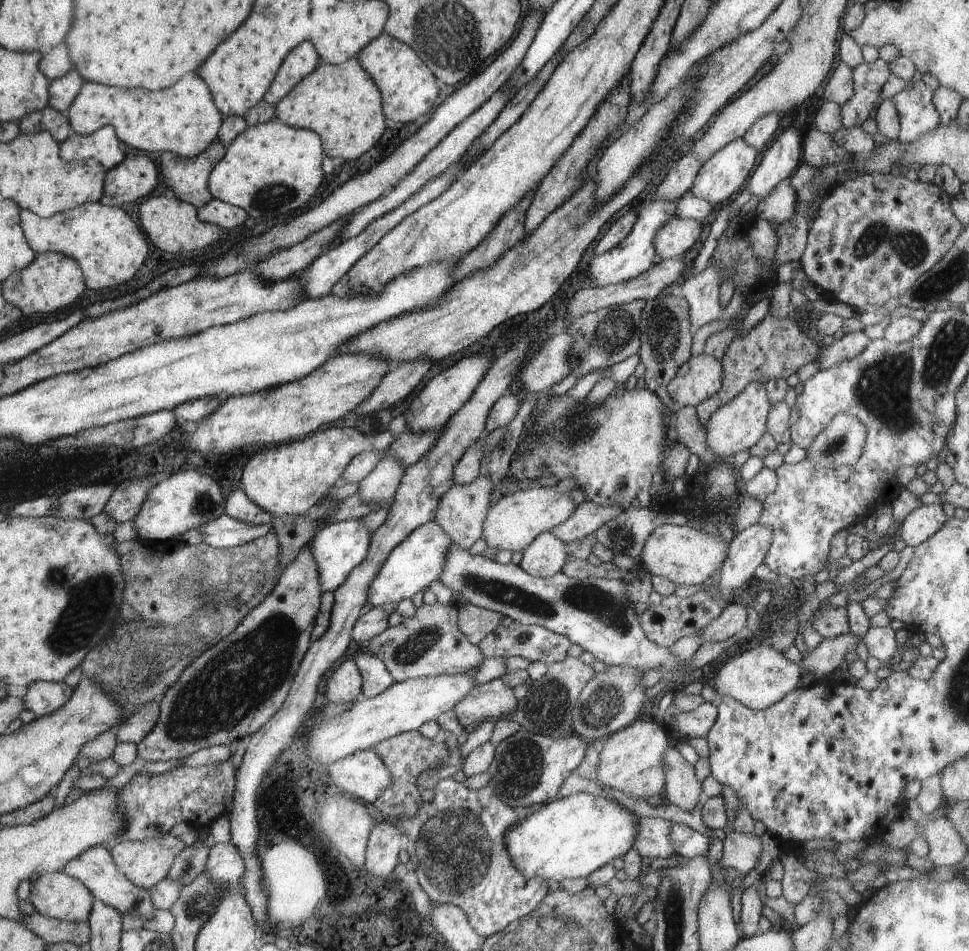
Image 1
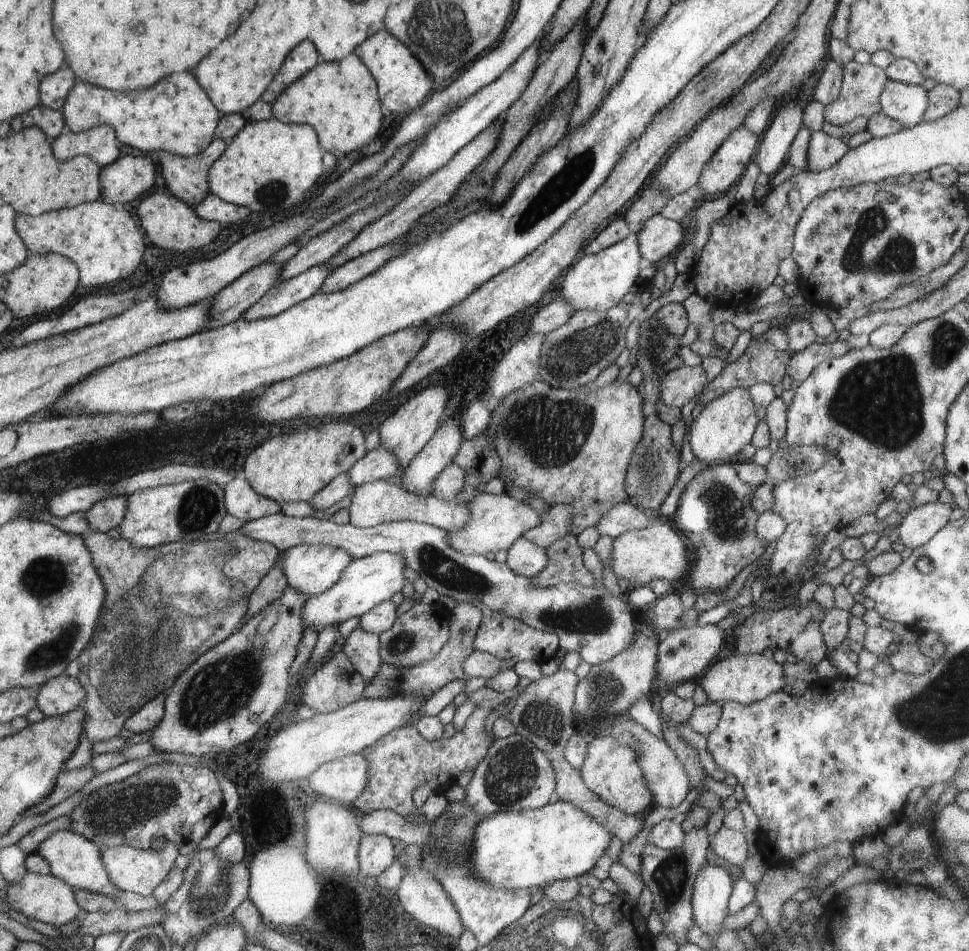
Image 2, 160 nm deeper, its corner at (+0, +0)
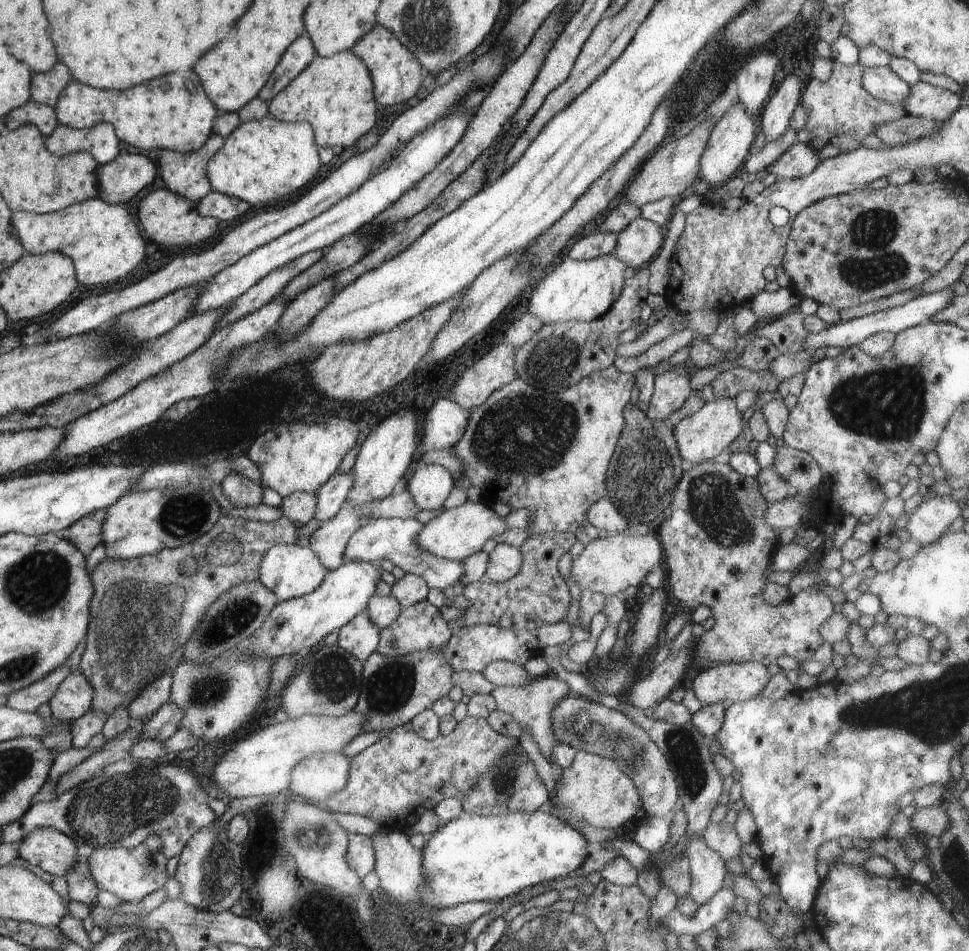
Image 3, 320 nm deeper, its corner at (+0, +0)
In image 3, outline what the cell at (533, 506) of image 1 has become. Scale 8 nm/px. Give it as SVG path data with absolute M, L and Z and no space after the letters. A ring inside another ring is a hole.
M467 500L460 506L445 509L438 516L423 524L423 530L418 536L418 544L430 554L451 561L463 561L471 554L480 551L482 545L507 529L504 517L490 512L487 504L472 504Z

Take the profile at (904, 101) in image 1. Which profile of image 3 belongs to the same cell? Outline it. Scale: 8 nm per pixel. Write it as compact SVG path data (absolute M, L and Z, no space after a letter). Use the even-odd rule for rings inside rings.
M889 66L862 67L861 85L875 99L892 105L902 105L911 93L911 86L904 82Z

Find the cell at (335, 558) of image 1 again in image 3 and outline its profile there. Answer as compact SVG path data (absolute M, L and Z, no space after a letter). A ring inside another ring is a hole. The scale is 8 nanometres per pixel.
M307 543L275 544L260 564L258 581L280 600L290 600L319 588L328 572Z

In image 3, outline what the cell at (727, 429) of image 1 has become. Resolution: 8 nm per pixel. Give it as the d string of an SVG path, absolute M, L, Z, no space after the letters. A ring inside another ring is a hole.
M719 398L708 401L694 414L680 419L673 428L680 456L694 465L712 461L742 432L742 413L738 412L734 399Z

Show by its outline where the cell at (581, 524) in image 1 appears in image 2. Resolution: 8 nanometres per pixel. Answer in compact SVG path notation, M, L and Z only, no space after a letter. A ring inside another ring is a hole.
M554 505L539 514L539 523L522 533L522 538L545 549L550 543L568 535L573 510L570 505Z

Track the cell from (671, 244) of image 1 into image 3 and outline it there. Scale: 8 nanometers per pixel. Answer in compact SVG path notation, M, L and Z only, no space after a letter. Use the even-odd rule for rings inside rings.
M635 218L617 234L614 254L637 270L657 255L664 240L663 234L664 228L656 223Z

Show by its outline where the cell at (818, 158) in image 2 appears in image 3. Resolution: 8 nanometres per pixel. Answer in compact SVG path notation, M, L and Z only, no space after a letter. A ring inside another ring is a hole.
M794 143L776 162L769 164L764 175L774 174L778 179L800 178L812 172L819 164L817 150L807 143Z

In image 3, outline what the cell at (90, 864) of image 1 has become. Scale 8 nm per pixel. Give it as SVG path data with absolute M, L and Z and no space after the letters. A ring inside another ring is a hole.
M34 829L18 846L17 856L55 876L65 876L79 864L78 845L62 831Z

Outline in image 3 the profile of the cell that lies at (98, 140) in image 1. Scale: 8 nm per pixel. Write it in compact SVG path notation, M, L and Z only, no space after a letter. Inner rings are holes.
M100 123L89 129L58 124L45 142L52 154L64 156L88 151L94 155L96 162L106 165L120 154L120 142L116 135L115 126L110 123Z

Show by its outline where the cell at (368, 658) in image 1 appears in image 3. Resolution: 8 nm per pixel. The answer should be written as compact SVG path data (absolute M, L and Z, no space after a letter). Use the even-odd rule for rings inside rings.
M368 611L360 613L338 630L335 642L351 655L364 662L375 650L379 643L379 628L372 622Z

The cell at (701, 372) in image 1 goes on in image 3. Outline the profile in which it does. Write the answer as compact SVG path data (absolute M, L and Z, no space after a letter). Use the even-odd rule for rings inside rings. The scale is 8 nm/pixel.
M673 369L655 375L655 386L649 407L644 413L651 421L666 422L692 394L688 376L679 376Z

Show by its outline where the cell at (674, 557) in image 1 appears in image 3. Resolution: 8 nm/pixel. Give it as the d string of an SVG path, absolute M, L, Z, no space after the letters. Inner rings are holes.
M656 531L639 536L627 536L622 533L594 539L585 545L584 550L572 561L570 574L580 586L581 590L600 592L605 597L621 595L628 586L640 586L645 576L655 566L664 566L662 563L663 546Z

